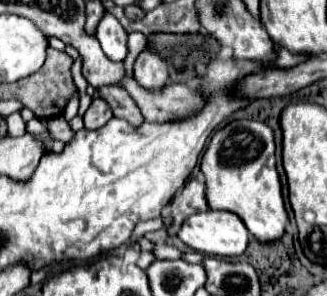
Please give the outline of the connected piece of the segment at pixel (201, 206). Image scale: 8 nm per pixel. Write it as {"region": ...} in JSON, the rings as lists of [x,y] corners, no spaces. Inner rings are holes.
{"region":[[[193,178],[183,186],[179,194],[173,196],[169,204],[169,212],[173,216],[173,226],[169,228],[169,236],[177,236],[177,230],[187,216],[205,212],[205,210],[209,210],[207,200],[205,200],[205,184]]]}

